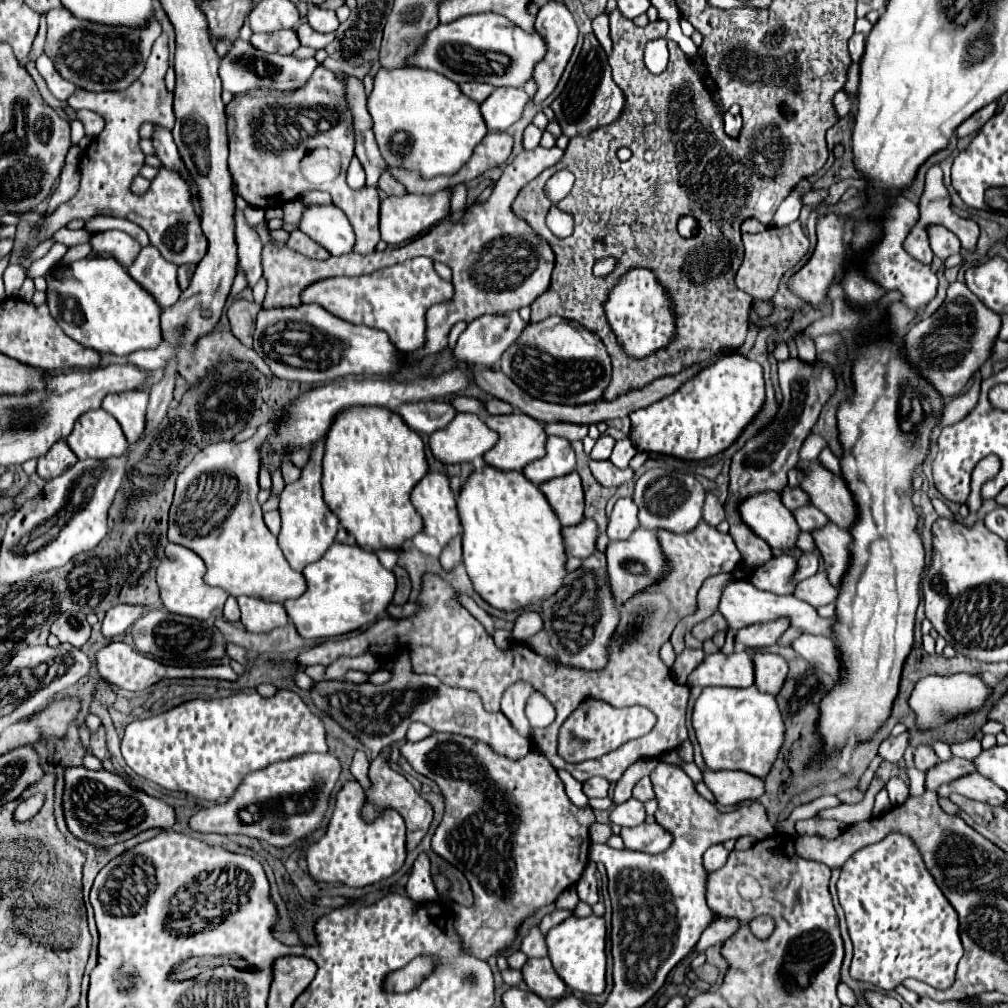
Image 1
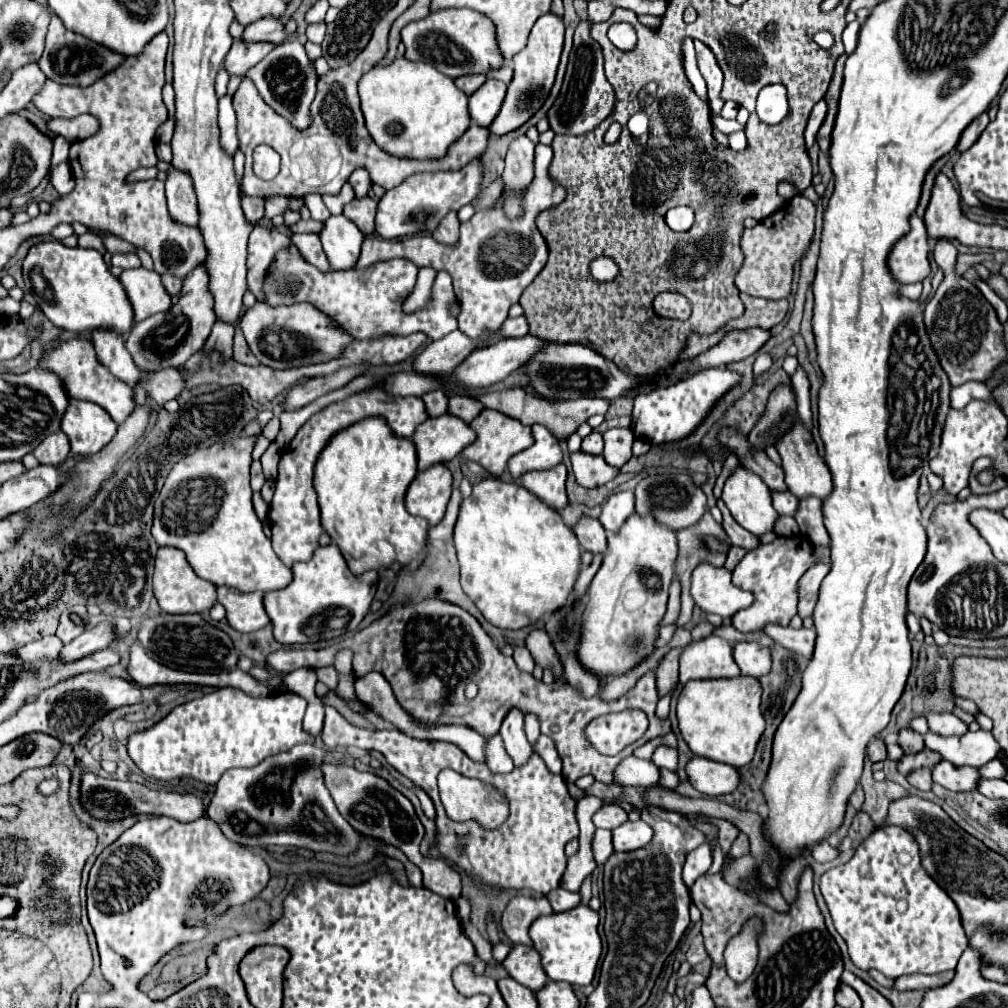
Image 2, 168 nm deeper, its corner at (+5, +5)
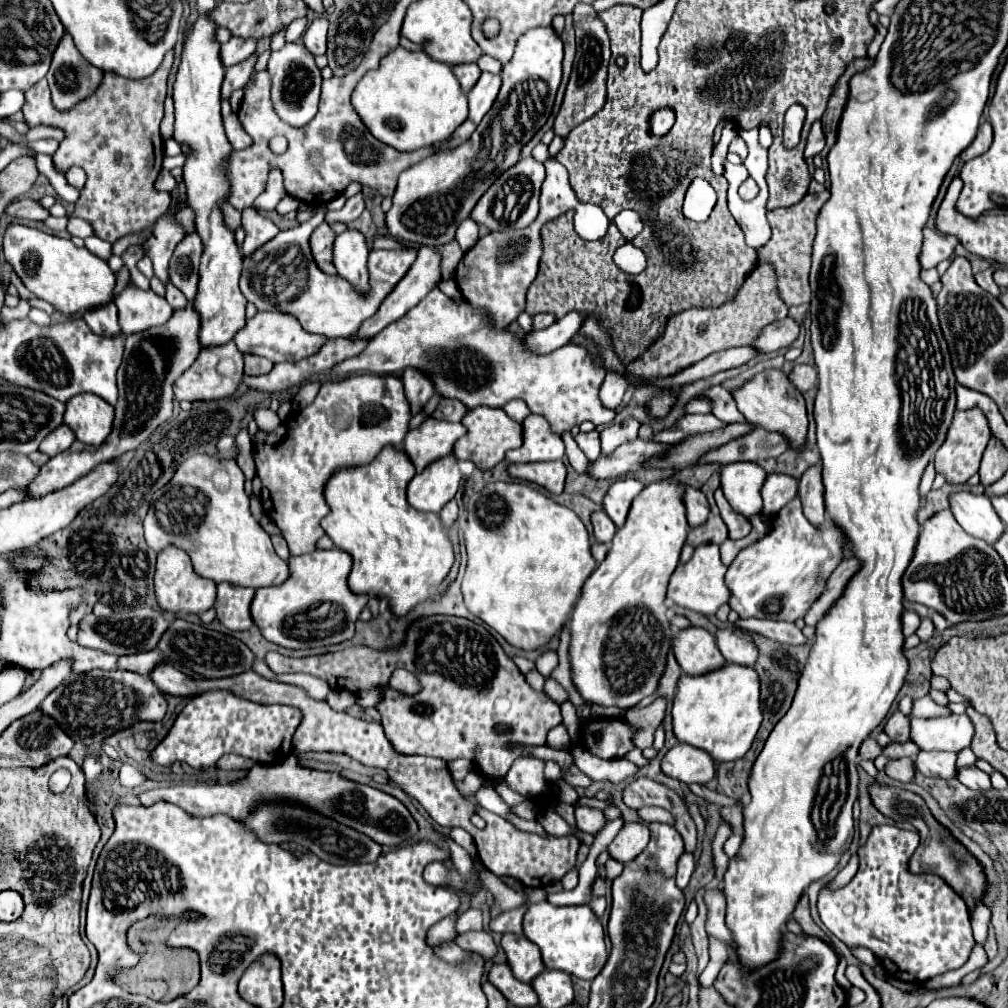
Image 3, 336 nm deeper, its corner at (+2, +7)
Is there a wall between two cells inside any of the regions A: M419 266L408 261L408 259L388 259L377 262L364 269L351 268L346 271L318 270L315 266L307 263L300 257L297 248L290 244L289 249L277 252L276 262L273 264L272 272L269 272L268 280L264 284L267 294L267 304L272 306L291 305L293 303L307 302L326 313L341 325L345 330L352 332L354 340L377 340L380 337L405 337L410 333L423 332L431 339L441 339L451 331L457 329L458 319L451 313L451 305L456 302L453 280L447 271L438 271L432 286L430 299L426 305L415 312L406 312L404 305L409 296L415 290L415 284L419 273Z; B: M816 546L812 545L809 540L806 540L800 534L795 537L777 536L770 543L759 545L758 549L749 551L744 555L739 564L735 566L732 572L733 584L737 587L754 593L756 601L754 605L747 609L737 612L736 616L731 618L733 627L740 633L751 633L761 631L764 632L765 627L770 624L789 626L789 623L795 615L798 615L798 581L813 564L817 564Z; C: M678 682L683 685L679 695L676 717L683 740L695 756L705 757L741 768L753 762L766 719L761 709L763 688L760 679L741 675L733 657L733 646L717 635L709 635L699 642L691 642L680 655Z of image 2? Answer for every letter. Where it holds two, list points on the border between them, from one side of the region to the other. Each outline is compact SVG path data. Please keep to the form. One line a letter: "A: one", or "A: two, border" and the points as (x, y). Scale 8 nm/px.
A: one
B: one
C: two, border (740, 675), (731, 678), (690, 679), (684, 686)

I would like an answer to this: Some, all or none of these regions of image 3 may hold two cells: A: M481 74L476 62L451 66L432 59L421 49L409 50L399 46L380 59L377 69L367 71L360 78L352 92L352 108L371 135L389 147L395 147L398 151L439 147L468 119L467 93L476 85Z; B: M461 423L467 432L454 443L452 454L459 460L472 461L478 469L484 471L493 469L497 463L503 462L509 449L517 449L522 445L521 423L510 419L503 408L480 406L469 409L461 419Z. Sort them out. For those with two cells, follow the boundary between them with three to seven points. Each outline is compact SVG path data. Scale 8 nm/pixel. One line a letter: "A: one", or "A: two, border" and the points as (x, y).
A: two, border (451, 66), (451, 72), (457, 79), (461, 90), (466, 94)
B: one

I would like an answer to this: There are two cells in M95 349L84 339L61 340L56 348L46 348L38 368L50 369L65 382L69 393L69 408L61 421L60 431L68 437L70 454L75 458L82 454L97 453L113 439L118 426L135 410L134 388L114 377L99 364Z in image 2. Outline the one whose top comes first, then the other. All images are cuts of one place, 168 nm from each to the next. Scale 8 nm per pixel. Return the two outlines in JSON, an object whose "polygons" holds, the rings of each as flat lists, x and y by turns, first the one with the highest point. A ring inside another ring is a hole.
{"polygons":[[[84,339,61,340,56,348,46,348,38,368,50,369,65,382,70,399,91,401,105,409,117,426,128,419,135,410,134,388,114,377,106,367,99,364,95,349,90,341]],[[73,398,61,421,60,431,68,437,70,454,77,458,82,454,97,453,106,442,113,439,114,434,117,434,118,426,100,405]]]}

